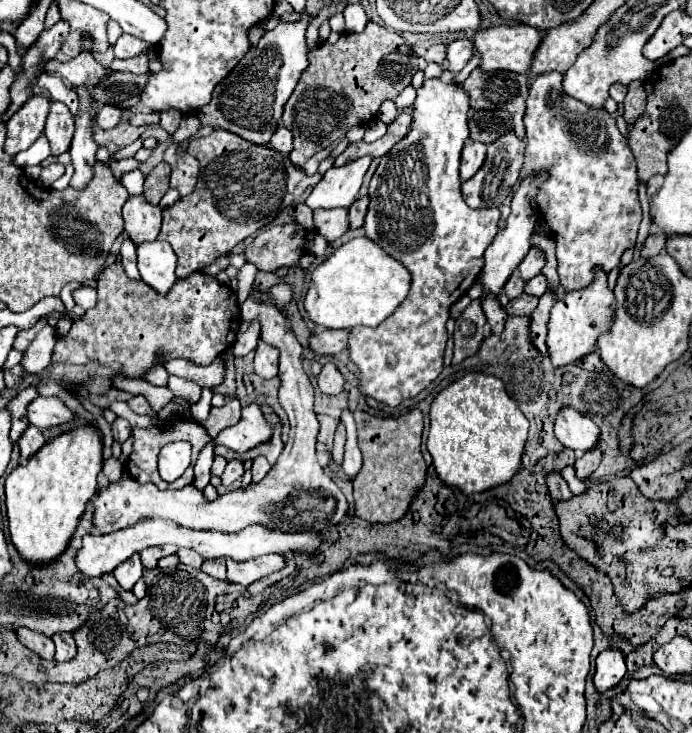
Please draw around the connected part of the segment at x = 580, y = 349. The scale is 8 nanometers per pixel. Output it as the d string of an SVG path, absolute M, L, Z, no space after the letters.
M596 267L594 281L580 291L566 291L562 299L558 299L550 311L548 321L548 353L556 367L576 363L580 357L588 355L596 339L612 327L614 321L614 293L608 287L608 275L602 267Z

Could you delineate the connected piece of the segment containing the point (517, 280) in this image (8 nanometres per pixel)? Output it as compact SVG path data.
M510 277L508 279L508 283L504 285L504 289L506 289L506 295L512 299L512 297L516 297L516 295L520 295L522 291L524 291L524 285L526 285L526 281L522 279L522 277Z

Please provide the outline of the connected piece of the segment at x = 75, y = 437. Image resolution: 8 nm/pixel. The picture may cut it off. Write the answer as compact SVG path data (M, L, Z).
M80 425L72 431L60 433L58 437L50 439L32 459L28 459L26 465L18 465L6 479L6 511L10 519L10 539L20 551L20 555L34 563L42 565L48 563L48 559L56 559L68 545L80 515L86 509L86 503L92 499L92 495L98 491L96 475L102 471L102 457L104 443L102 443L102 433L96 425Z

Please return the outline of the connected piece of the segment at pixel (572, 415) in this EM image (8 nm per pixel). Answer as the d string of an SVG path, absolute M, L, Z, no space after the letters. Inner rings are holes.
M562 407L558 411L554 433L564 447L574 451L588 451L596 447L600 435L594 421L580 415L580 411L574 411L574 407Z

